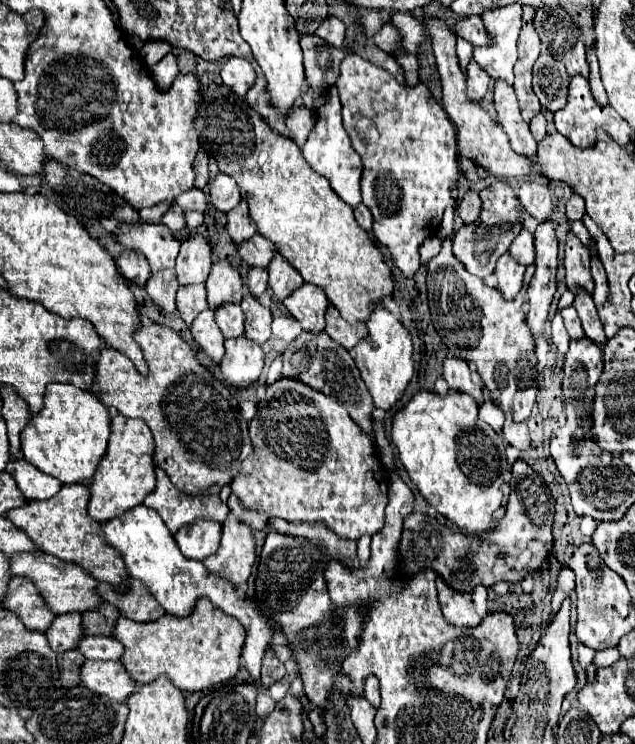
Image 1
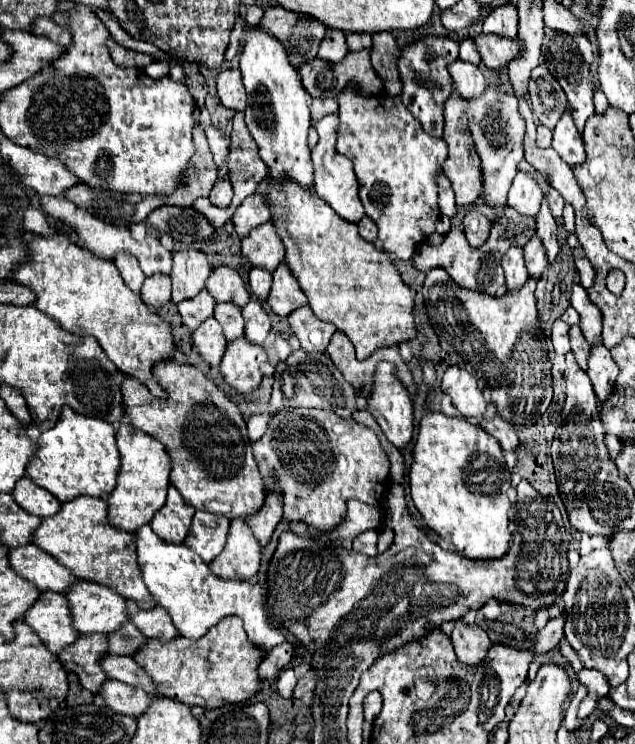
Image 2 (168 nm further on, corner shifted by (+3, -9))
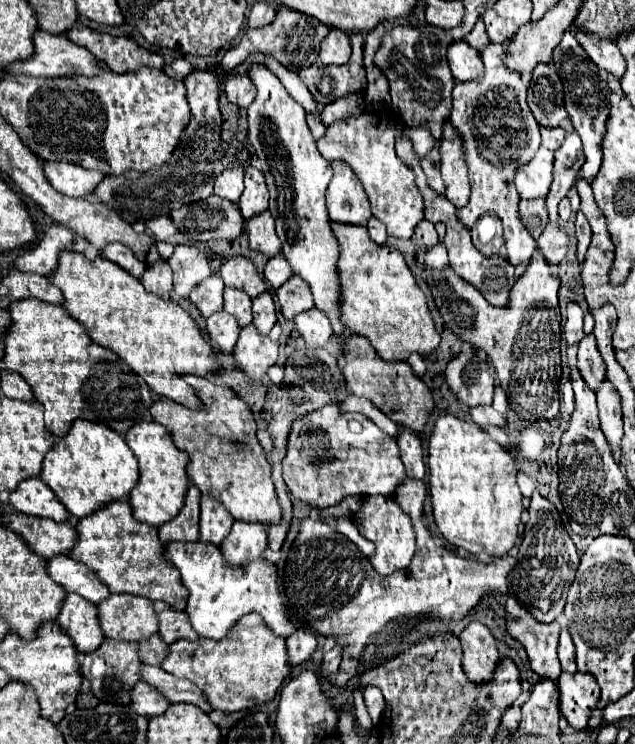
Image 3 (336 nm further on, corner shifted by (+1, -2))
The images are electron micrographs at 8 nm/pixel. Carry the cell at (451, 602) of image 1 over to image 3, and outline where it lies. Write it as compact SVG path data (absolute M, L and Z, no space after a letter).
M472 621L462 633L462 669L472 683L490 683L496 663L498 663L498 649L496 639L488 631L486 625Z

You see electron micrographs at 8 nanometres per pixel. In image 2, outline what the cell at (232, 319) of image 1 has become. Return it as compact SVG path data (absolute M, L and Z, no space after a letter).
M216 304L214 318L220 322L224 336L228 342L240 338L244 334L244 320L240 314L240 308L234 304Z

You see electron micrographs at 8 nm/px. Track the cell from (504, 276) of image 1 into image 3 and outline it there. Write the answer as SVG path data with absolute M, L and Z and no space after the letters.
M490 43L480 51L484 63L484 77L480 81L456 83L452 91L450 121L462 137L468 175L472 183L472 195L468 205L458 209L458 219L470 229L486 211L498 213L504 225L506 255L514 267L526 267L536 241L518 217L520 195L514 187L514 173L526 165L540 147L540 129L526 103L526 91L518 71L510 71L504 63L504 49L498 43Z

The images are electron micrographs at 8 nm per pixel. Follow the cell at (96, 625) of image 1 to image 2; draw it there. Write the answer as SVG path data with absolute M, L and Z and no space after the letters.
M130 620L124 622L116 632L108 634L106 638L110 654L126 654L126 656L132 656L134 650L138 650L138 646L146 640L144 634L140 634Z

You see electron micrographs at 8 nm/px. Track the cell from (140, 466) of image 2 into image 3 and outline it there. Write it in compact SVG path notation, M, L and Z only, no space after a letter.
M138 423L126 435L128 447L134 451L140 463L140 481L130 493L130 505L134 509L134 517L148 525L164 525L184 505L184 495L188 491L190 479L186 473L188 453L178 449L168 429L160 423Z

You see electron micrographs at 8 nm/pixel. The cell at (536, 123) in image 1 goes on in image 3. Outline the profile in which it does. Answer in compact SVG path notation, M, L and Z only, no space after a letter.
M542 127L540 133L542 133L542 147L546 147L546 149L550 149L550 151L560 149L560 143L564 141L564 135L566 135L560 127L554 127L554 129Z

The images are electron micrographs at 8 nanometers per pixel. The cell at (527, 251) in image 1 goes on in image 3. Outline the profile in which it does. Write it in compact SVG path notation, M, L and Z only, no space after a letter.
M548 223L538 239L538 247L544 253L546 261L550 265L560 263L566 257L568 251L568 233L564 227L556 227L554 223Z

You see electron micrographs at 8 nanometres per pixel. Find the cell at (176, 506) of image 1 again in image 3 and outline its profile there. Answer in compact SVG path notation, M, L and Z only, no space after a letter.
M190 485L182 511L160 527L160 541L198 541L200 539L200 489Z

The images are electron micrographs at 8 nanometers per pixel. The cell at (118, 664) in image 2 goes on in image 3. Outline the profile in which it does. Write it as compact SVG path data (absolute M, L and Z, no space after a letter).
M142 665L142 679L162 691L170 703L192 703L206 713L212 711L208 699L204 699L204 691L200 691L200 687L188 679L178 679L152 665Z

